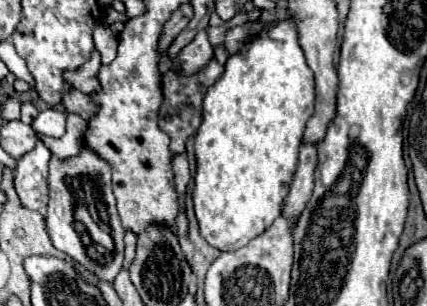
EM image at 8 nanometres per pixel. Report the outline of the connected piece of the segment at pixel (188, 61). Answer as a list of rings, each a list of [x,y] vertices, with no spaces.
[[[199,30],[197,36],[193,38],[191,44],[187,44],[179,58],[175,60],[175,68],[181,70],[183,74],[195,74],[199,72],[209,60],[213,58],[213,48],[209,44],[207,30]]]

